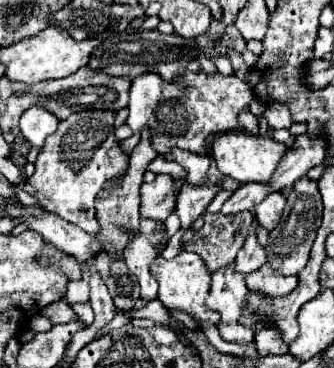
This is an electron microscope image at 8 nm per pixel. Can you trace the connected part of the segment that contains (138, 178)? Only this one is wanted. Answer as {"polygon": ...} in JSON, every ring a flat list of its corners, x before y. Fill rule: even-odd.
{"polygon":[[144,128,138,146,130,154,130,164,128,164,128,170,122,176,122,180,118,180,118,184,116,182,106,184,106,188,102,192,98,192,98,196,96,196,96,216,98,216,98,222,102,226,102,232,96,236,96,242,108,240,108,242,116,244,116,256,122,256,124,246,132,238,130,234,120,232,120,224,132,226,132,230,138,230,138,224,140,224,140,212,138,212,140,210,140,186,144,182,144,172,148,170,150,160,154,160,156,156,158,156,158,152,150,144,150,130]]}

